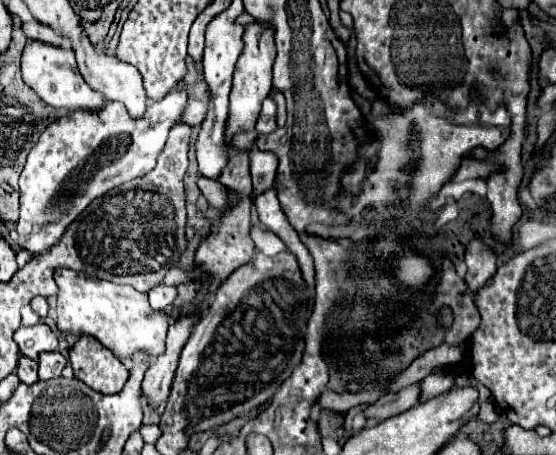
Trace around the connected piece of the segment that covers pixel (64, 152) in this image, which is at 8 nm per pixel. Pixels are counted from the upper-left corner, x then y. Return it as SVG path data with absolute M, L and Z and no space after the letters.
M170 92L160 102L152 102L144 116L134 120L128 116L126 108L118 102L106 102L100 110L74 110L66 116L54 120L40 136L38 144L28 154L28 162L20 176L20 220L16 224L18 246L30 254L42 254L54 246L54 242L64 234L70 222L98 196L104 196L110 188L120 186L136 176L150 172L156 166L156 158L162 152L170 128L180 120L186 106L186 92Z

